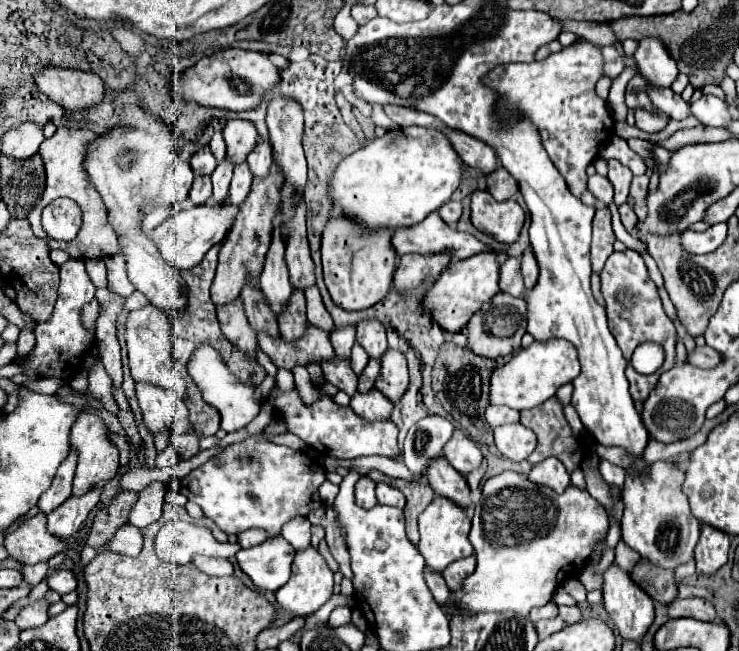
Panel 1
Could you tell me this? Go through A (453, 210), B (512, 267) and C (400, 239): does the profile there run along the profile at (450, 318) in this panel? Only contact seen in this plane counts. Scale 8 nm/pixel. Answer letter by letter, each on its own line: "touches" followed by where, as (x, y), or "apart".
A: apart
B: touches (498, 279)
C: touches (472, 255)

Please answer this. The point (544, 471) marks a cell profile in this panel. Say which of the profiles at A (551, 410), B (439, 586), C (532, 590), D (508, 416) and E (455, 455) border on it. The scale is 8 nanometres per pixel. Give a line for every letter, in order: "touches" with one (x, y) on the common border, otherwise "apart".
A: touches (558, 459)
B: apart
C: touches (546, 486)
D: apart
E: apart

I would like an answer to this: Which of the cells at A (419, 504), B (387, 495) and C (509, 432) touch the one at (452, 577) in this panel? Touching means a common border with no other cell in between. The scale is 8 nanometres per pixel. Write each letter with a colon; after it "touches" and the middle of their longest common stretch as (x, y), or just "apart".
A: apart
B: apart
C: apart

